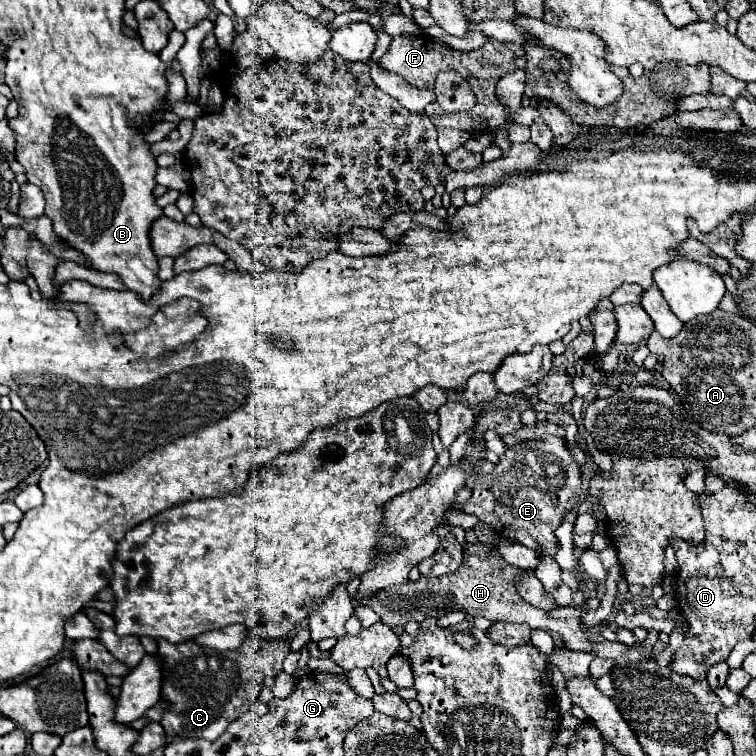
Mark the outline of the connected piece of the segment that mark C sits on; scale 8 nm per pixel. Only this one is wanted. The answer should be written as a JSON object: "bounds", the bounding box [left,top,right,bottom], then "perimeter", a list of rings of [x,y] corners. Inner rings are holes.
{"bounds":[158,638,290,742],"perimeter":[[[246,638],[240,646],[240,650],[212,650],[206,646],[198,646],[196,642],[164,642],[158,640],[158,654],[164,658],[164,684],[162,684],[162,698],[170,702],[170,710],[162,716],[162,726],[168,734],[168,742],[174,736],[188,736],[188,738],[206,738],[216,740],[230,722],[240,718],[252,702],[258,698],[262,688],[262,678],[276,676],[282,670],[282,660],[290,654],[290,642],[288,640],[262,640],[262,638]],[[240,688],[244,688],[244,698],[240,696]]]}

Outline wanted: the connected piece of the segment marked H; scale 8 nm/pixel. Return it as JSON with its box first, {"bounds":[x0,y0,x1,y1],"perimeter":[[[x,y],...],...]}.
{"bounds":[364,544,650,662],"perimeter":[[[468,544],[464,550],[466,550],[464,564],[456,572],[432,578],[420,576],[418,582],[408,580],[400,586],[384,588],[384,590],[380,590],[380,594],[372,594],[372,598],[366,598],[364,606],[372,608],[382,618],[382,622],[388,624],[390,628],[406,626],[406,622],[410,622],[410,620],[424,622],[424,618],[442,618],[448,612],[466,610],[466,616],[470,616],[470,618],[484,616],[492,622],[496,622],[496,620],[524,622],[530,628],[558,632],[570,650],[592,652],[600,658],[614,658],[618,662],[634,662],[634,660],[644,660],[650,656],[650,654],[640,654],[634,648],[626,648],[620,642],[606,642],[598,634],[582,632],[580,618],[582,618],[584,610],[594,610],[600,606],[598,598],[586,598],[582,606],[559,607],[554,609],[554,612],[540,610],[528,602],[524,602],[524,598],[520,598],[520,594],[516,590],[516,576],[522,574],[524,570],[508,566],[508,562],[504,562],[504,558],[500,558],[500,554],[492,546]]]}

